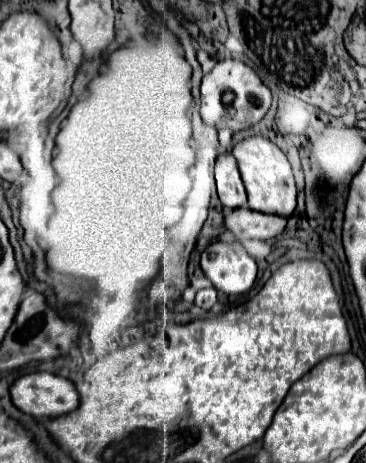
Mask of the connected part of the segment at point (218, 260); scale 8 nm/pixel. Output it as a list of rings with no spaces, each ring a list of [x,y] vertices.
[[[212,242],[202,252],[202,270],[216,290],[244,294],[256,280],[256,262],[240,242]]]

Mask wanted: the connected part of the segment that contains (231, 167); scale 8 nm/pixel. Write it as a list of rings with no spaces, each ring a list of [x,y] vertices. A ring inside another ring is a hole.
[[[220,154],[216,158],[216,186],[222,206],[226,208],[246,206],[246,190],[238,172],[236,158],[232,154]]]

